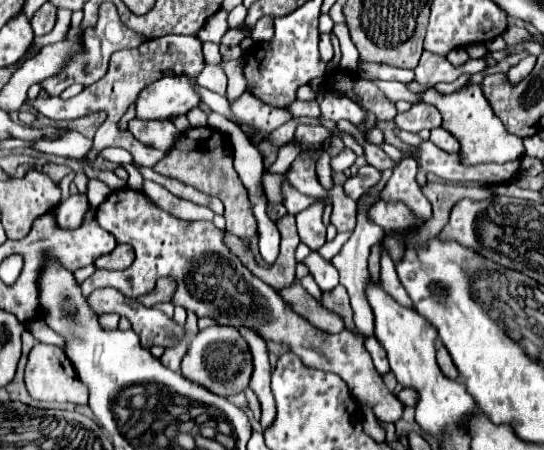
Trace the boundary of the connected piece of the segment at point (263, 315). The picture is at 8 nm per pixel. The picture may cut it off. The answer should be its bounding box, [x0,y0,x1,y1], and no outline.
[82,188,402,424]

